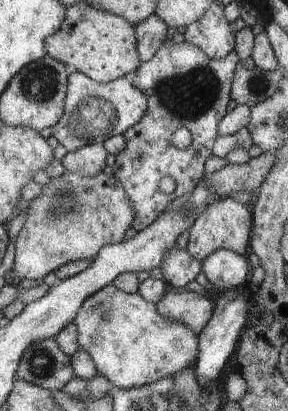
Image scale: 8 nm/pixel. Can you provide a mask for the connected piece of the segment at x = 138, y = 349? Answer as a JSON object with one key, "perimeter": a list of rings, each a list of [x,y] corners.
{"perimeter":[[[113,284],[89,297],[74,322],[78,329],[78,344],[91,356],[96,371],[119,389],[131,389],[160,382],[183,370],[194,367],[200,355],[199,335],[184,323],[166,318],[157,311],[156,304],[138,293],[125,293]]]}

